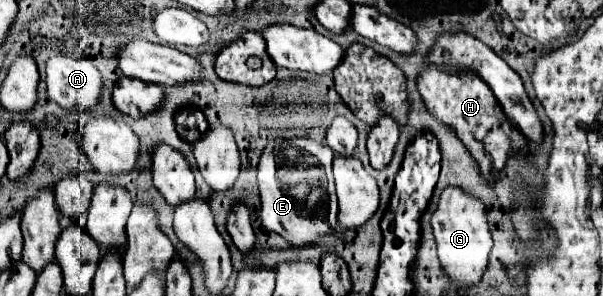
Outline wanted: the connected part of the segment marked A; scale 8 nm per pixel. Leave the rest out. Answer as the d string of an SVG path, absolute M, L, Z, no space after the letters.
M55 55L47 61L47 91L51 101L79 113L97 103L101 73L89 59Z

